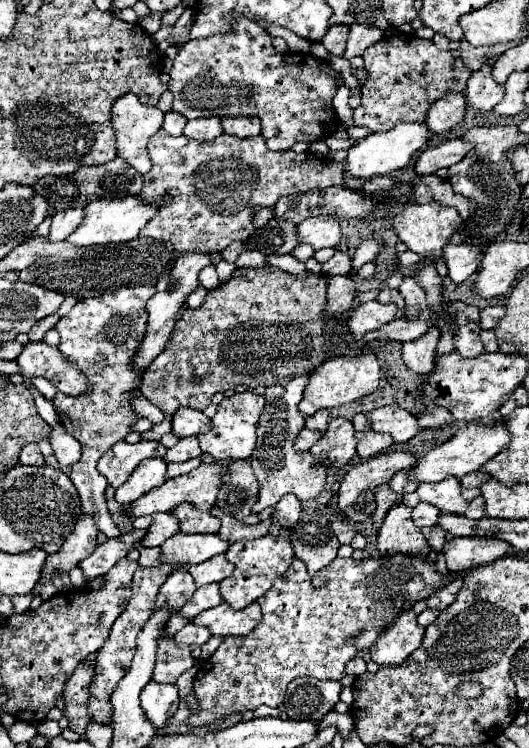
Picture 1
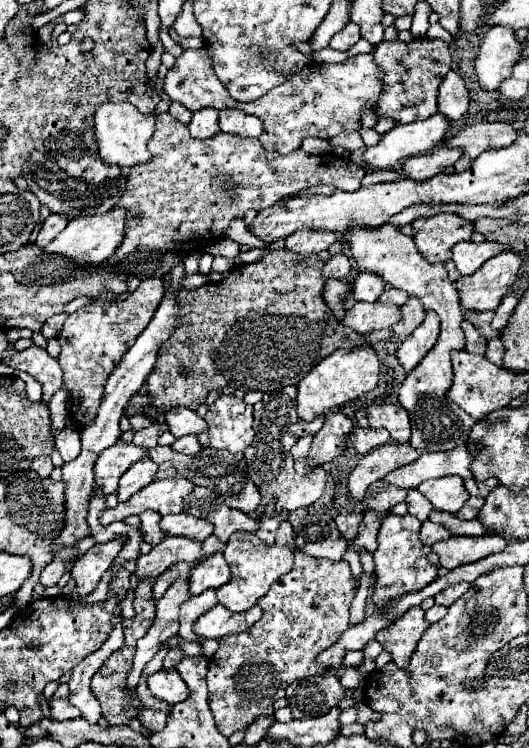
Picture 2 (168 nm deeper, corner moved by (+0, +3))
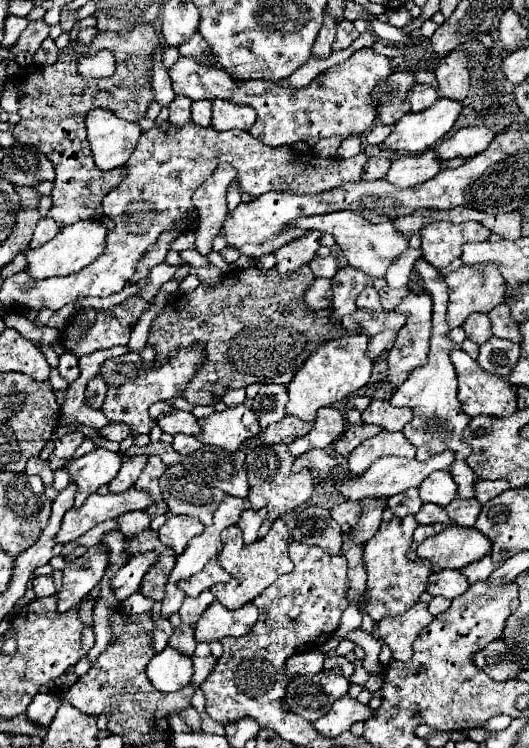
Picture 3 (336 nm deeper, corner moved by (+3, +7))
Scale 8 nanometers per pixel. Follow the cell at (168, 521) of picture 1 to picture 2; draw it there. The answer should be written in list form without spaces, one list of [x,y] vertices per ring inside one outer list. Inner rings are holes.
[[[141,512],[139,518],[141,518],[141,534],[143,534],[143,540],[149,542],[149,544],[153,544],[153,546],[159,544],[165,538],[165,532],[159,526],[161,514],[159,512]]]

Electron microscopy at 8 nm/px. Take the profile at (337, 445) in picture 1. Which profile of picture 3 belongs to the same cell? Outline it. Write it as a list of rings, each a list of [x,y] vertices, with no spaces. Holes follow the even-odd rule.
[[[332,406],[320,408],[314,420],[314,428],[306,436],[300,436],[290,444],[290,454],[302,456],[304,452],[314,448],[328,448],[342,434],[342,430],[344,430],[342,414]]]

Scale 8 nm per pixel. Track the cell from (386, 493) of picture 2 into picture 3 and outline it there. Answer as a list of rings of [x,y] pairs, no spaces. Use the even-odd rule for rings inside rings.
[[[364,498],[362,500],[362,516],[356,524],[356,528],[350,532],[350,538],[354,544],[364,546],[376,532],[382,522],[382,510],[386,508],[386,502],[382,498]]]

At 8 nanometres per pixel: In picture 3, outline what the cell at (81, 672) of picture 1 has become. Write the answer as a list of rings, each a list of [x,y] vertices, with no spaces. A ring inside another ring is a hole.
[[[36,694],[34,700],[30,702],[28,710],[26,710],[26,718],[32,722],[32,724],[38,724],[38,726],[44,726],[48,728],[50,722],[54,720],[54,714],[60,706],[60,700],[54,696],[54,694]]]

